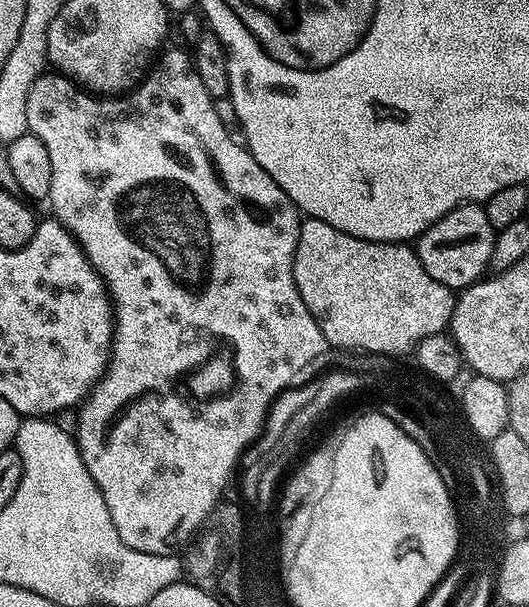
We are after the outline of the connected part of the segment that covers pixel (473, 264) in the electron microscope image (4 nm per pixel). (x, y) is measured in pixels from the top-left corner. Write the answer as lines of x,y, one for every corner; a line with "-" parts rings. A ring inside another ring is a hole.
467,202
431,223
416,239
415,249
431,280
439,280
439,284
447,289
460,292
486,277
493,261
493,245
496,243
497,231
493,229
491,220
487,220
484,205

